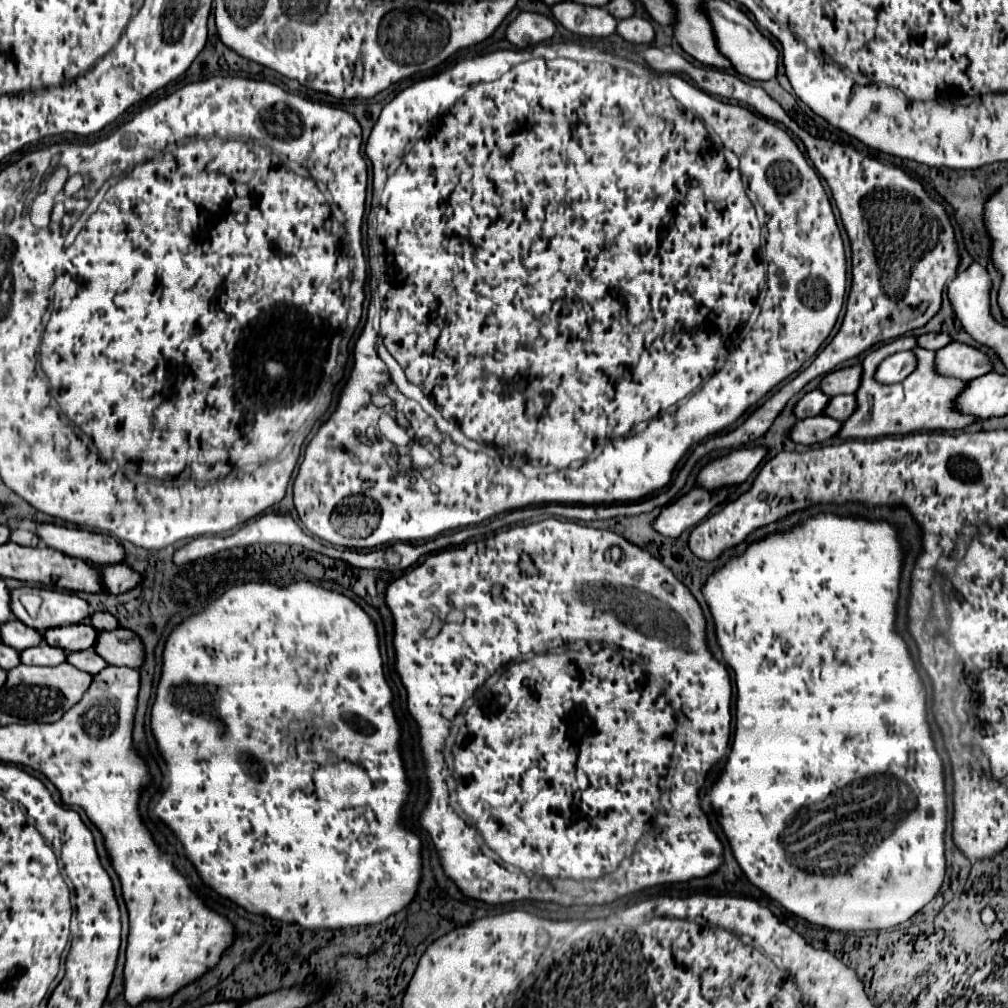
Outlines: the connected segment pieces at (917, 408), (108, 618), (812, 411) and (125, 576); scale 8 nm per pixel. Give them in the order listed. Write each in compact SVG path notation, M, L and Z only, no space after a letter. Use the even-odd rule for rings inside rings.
M906 335L898 337L894 341L884 343L880 349L868 353L862 361L864 375L862 385L856 393L858 407L852 413L850 419L844 421L842 431L838 433L838 439L878 439L878 437L894 437L894 435L910 435L916 431L962 431L982 419L972 419L972 415L960 415L956 411L956 395L968 387L968 381L952 379L946 375L940 375L936 371L936 353L928 349L914 349L916 337ZM914 349L918 357L918 367L912 375L908 375L902 383L896 385L882 385L874 379L874 373L878 365L892 353Z
M94 613L90 617L90 625L96 627L98 631L114 631L114 629L120 627L118 619L114 615L110 615L110 613Z
M814 389L814 391L806 393L806 395L798 401L794 413L796 413L798 419L822 415L822 413L824 413L824 407L828 405L828 399L830 399L830 395L824 395L820 389Z
M124 563L100 567L100 571L102 571L102 577L104 577L106 591L114 593L114 595L130 591L132 587L138 587L144 581L144 577L138 571L134 571L132 567L124 565Z

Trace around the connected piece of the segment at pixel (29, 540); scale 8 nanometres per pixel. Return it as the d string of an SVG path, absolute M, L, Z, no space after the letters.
M24 529L12 531L10 541L12 541L12 543L18 543L18 545L28 545L28 547L38 547L38 545L40 545L38 535L32 533L32 531L24 531Z

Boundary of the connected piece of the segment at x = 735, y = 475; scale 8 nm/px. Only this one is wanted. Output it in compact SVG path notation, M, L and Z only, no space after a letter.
M762 445L752 449L736 449L726 457L720 457L708 463L698 475L698 485L712 491L732 483L734 485L744 483L766 455L768 455L768 449Z

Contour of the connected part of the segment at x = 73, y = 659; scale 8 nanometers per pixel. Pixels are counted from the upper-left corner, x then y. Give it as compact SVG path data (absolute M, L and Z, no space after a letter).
M86 649L86 651L78 651L78 653L70 653L68 655L68 663L72 663L74 667L86 671L86 673L100 673L104 667L108 667L108 663L104 659L100 659L100 655L96 655L94 649Z

